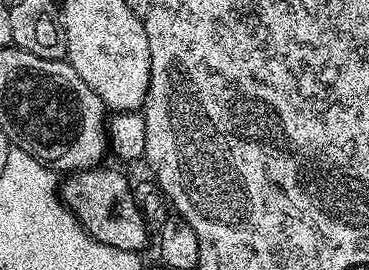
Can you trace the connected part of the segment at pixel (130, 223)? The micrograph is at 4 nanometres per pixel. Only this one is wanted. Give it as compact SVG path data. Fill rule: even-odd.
M86 168L84 172L74 172L64 181L60 189L61 198L77 216L78 222L96 238L119 250L138 254L144 253L149 244L149 228L145 225L145 216L133 197L133 188L129 180L117 168Z

